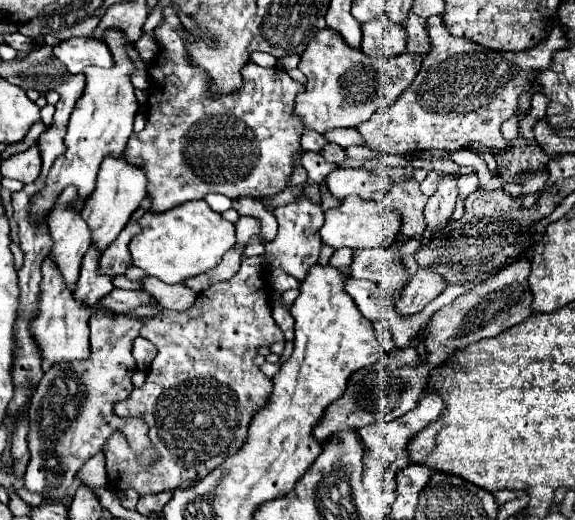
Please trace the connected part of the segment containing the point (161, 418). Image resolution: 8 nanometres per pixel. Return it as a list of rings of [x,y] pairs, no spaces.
[[[264,256],[244,258],[236,278],[200,292],[190,310],[166,310],[160,316],[146,318],[146,326],[140,330],[140,336],[150,340],[158,348],[158,354],[150,364],[144,386],[136,388],[124,402],[116,404],[116,414],[122,418],[142,418],[148,424],[148,436],[158,458],[156,462],[142,464],[136,458],[138,454],[130,448],[128,438],[122,432],[116,432],[104,444],[110,490],[122,492],[134,488],[140,496],[144,496],[174,490],[176,486],[188,486],[196,478],[204,478],[204,474],[220,466],[228,454],[236,454],[236,450],[244,444],[248,418],[252,418],[252,406],[260,400],[264,402],[264,396],[272,392],[272,380],[262,374],[262,370],[254,364],[254,358],[258,356],[260,346],[270,346],[272,342],[284,340],[282,330],[272,318],[270,294],[266,290],[268,266],[264,264]]]

